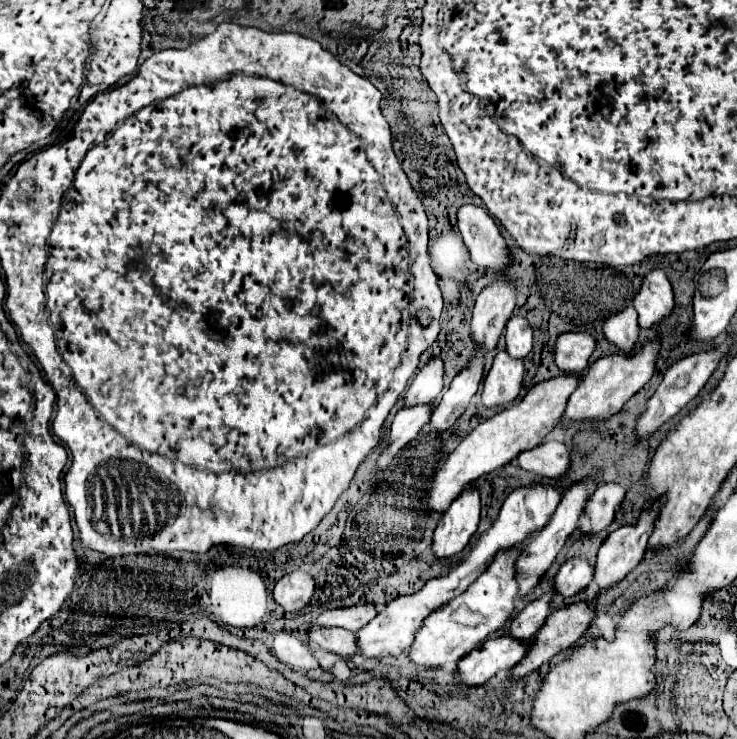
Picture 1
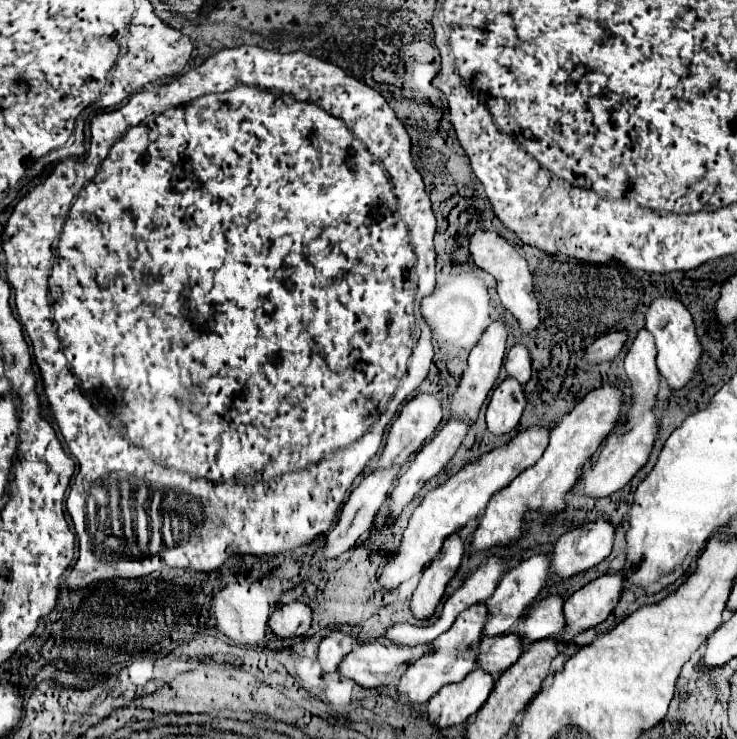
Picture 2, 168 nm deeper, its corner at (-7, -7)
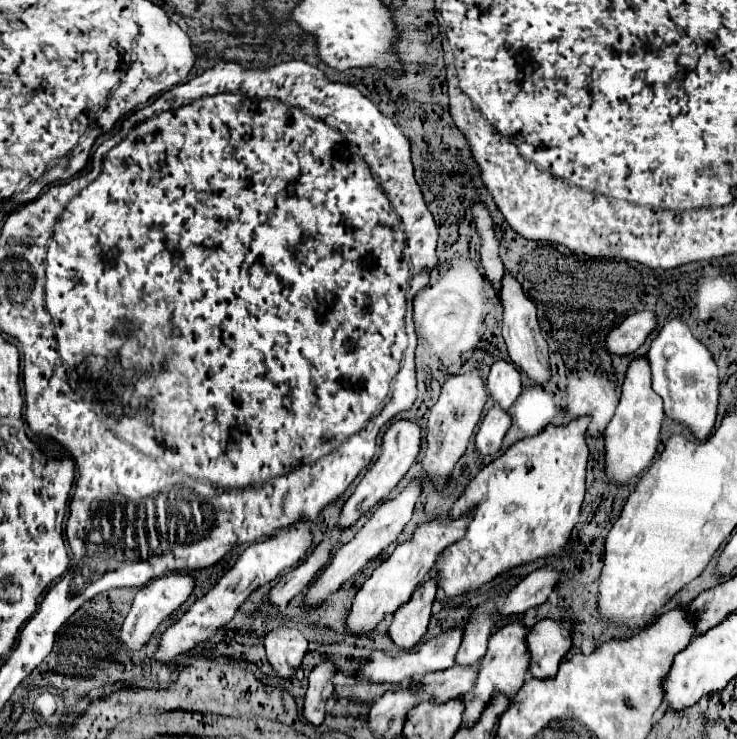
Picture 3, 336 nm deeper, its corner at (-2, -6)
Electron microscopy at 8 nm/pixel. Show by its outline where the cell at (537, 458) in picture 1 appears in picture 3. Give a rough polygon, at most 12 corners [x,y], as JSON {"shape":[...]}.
{"shape":[[647,356],[625,372],[605,476],[625,486],[657,454],[663,400]]}

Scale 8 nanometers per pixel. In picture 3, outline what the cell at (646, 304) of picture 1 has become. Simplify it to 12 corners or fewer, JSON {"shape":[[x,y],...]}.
{"shape":[[681,318],[647,356],[665,414],[707,438],[717,366]]}

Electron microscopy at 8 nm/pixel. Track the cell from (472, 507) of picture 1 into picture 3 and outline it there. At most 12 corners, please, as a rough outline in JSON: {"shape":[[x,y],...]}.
{"shape":[[435,578],[405,602],[389,626],[393,642],[413,648],[427,632]]}

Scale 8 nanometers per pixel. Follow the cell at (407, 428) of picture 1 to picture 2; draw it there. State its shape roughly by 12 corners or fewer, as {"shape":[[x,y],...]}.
{"shape":[[398,469],[374,471],[326,533],[326,559],[352,549],[372,527]]}

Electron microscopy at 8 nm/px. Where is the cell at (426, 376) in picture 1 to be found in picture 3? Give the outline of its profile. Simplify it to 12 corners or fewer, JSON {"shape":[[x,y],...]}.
{"shape":[[397,420],[379,458],[343,506],[337,522],[353,526],[389,496],[415,462],[423,428]]}

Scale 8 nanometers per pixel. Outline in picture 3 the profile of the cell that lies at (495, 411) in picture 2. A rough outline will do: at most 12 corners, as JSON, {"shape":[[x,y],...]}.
{"shape":[[499,404],[481,420],[475,444],[479,454],[495,454],[511,426]]}

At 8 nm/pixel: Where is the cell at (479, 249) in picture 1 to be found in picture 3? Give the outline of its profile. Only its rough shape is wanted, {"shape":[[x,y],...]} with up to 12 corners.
{"shape":[[507,270],[499,288],[509,358],[549,380],[535,304]]}

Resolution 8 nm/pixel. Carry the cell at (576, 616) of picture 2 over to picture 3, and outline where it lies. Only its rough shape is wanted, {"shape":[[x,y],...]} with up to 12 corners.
{"shape":[[539,620],[527,634],[529,672],[557,674],[573,620]]}

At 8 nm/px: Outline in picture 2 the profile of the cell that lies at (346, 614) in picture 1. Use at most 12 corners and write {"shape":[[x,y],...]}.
{"shape":[[332,631],[322,639],[318,661],[324,673],[338,671],[354,637]]}

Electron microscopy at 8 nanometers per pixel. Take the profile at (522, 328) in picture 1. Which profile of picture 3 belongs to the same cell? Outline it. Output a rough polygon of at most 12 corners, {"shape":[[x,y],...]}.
{"shape":[[497,360],[487,390],[509,408],[521,392],[519,368]]}

